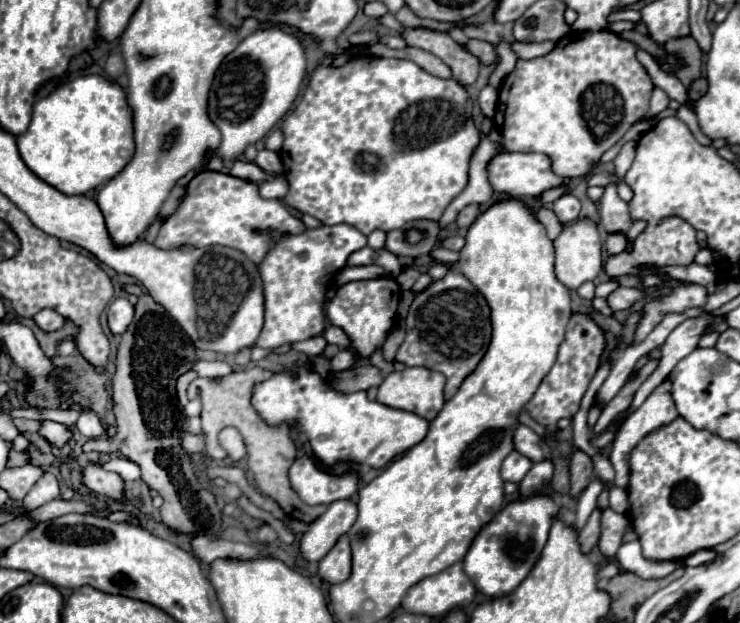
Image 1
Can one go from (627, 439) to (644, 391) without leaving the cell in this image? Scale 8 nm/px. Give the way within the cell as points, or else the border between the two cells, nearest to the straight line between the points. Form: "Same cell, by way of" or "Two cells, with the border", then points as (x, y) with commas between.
Two cells, with the border (617, 428), (621, 427), (632, 412), (635, 412), (642, 406), (646, 398), (653, 392), (653, 389), (656, 389), (657, 385), (661, 384), (661, 381)

